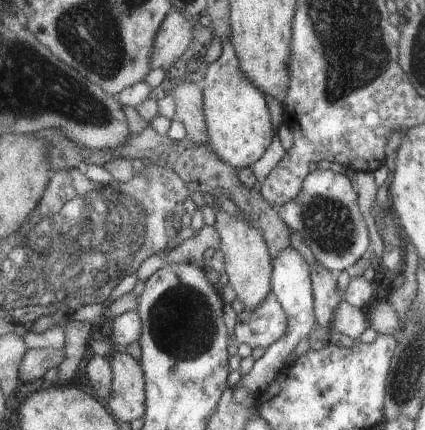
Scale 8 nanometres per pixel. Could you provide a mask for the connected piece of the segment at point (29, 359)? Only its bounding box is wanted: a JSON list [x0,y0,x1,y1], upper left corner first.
[17,347,64,384]

